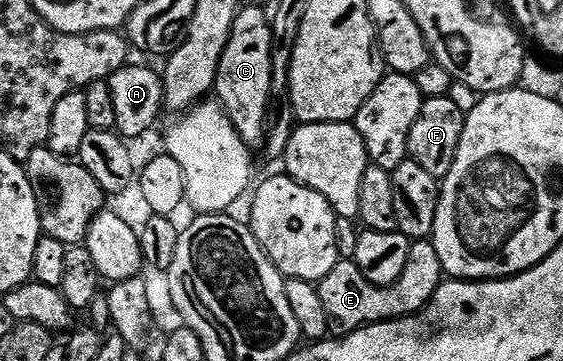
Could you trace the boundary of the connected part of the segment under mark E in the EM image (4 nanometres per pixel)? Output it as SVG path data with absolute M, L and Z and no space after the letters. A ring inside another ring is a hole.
M429 239L413 241L410 244L407 267L403 267L403 275L399 275L399 279L395 279L395 283L390 285L373 285L352 260L338 260L337 266L319 282L328 332L333 335L344 335L362 329L364 325L411 317L428 305L435 291L441 286L442 280L439 254Z

